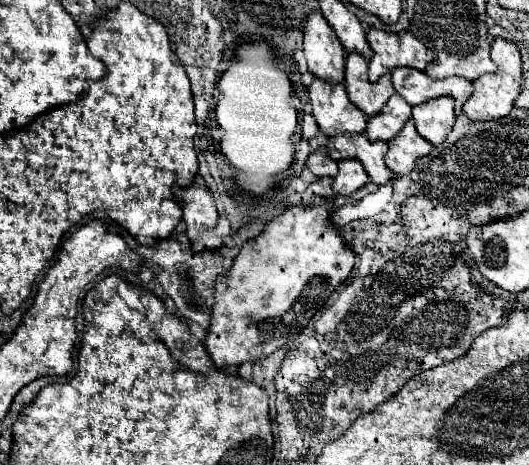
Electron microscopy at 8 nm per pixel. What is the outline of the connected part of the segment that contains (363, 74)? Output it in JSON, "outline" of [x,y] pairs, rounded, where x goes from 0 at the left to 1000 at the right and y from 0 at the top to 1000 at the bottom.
{"outline":[[[658,112],[654,120],[650,185],[662,219],[677,228],[692,249],[718,241],[730,215],[745,202],[737,159],[718,163],[715,176],[696,172],[696,133],[677,112]]]}

